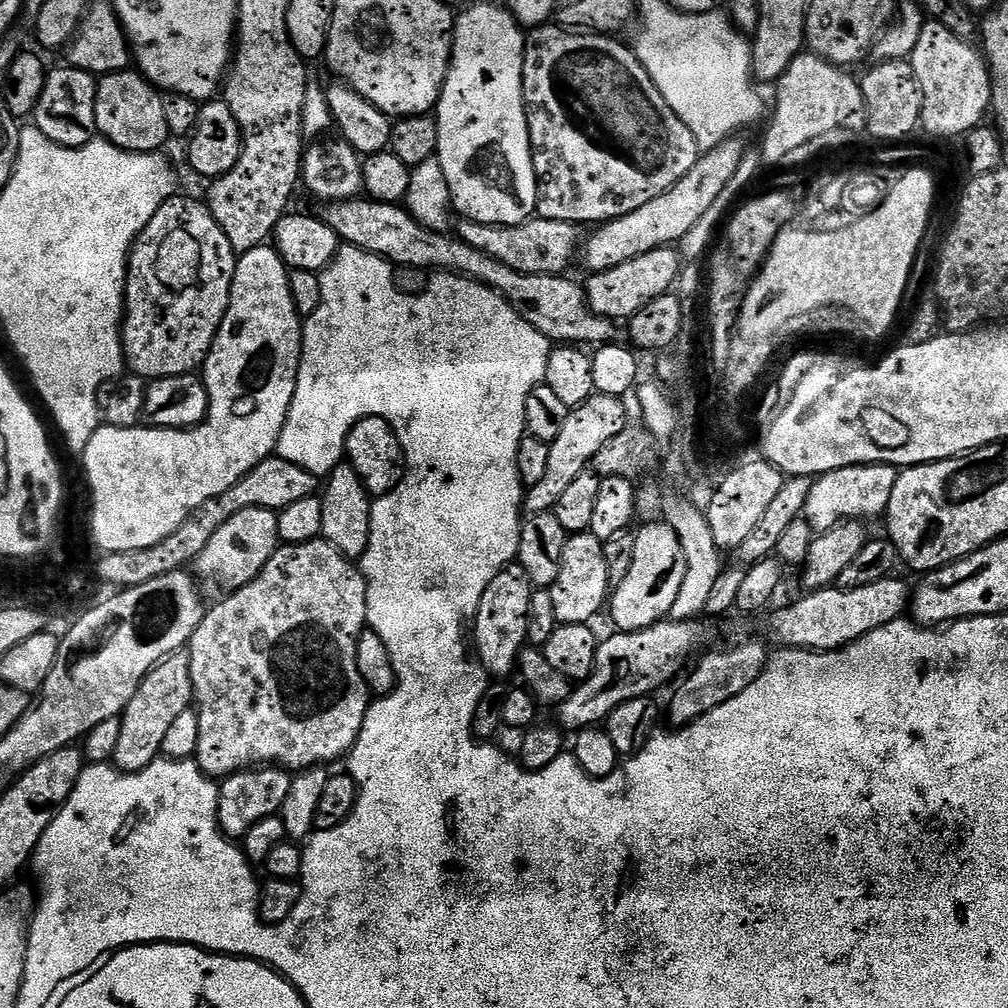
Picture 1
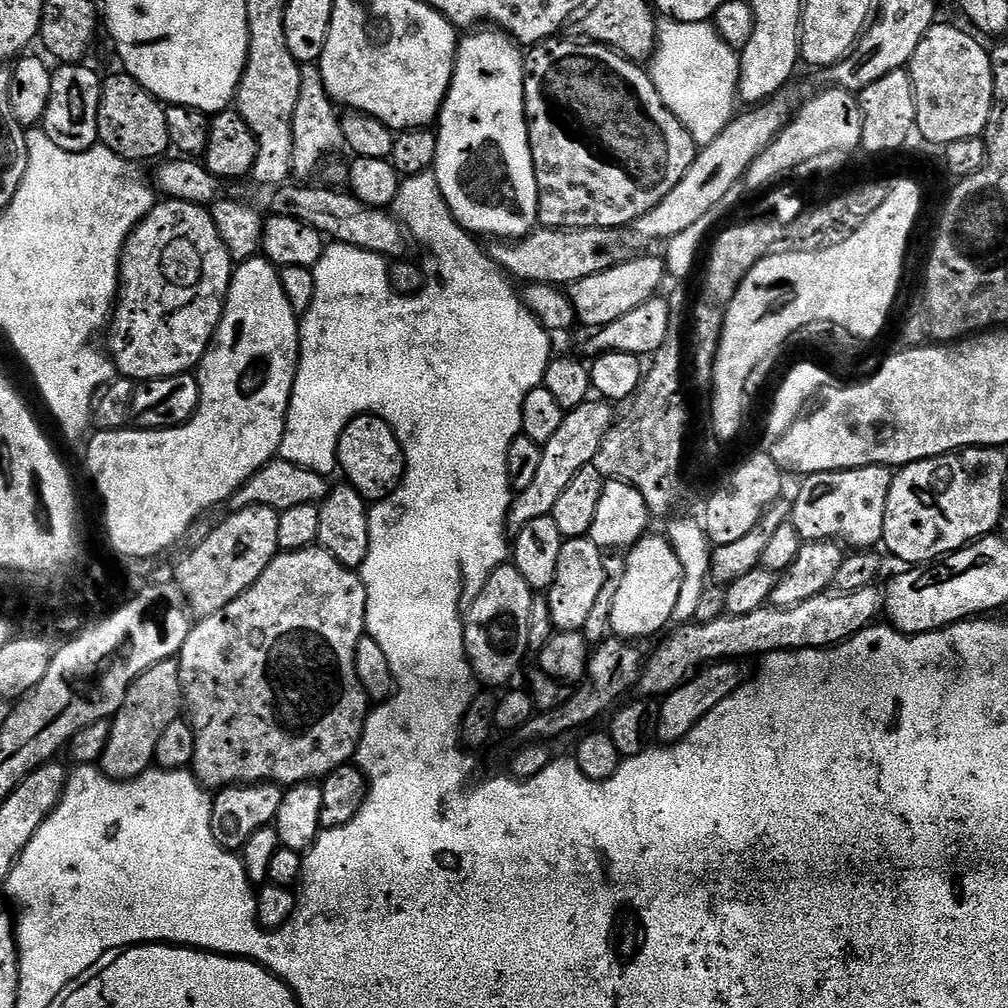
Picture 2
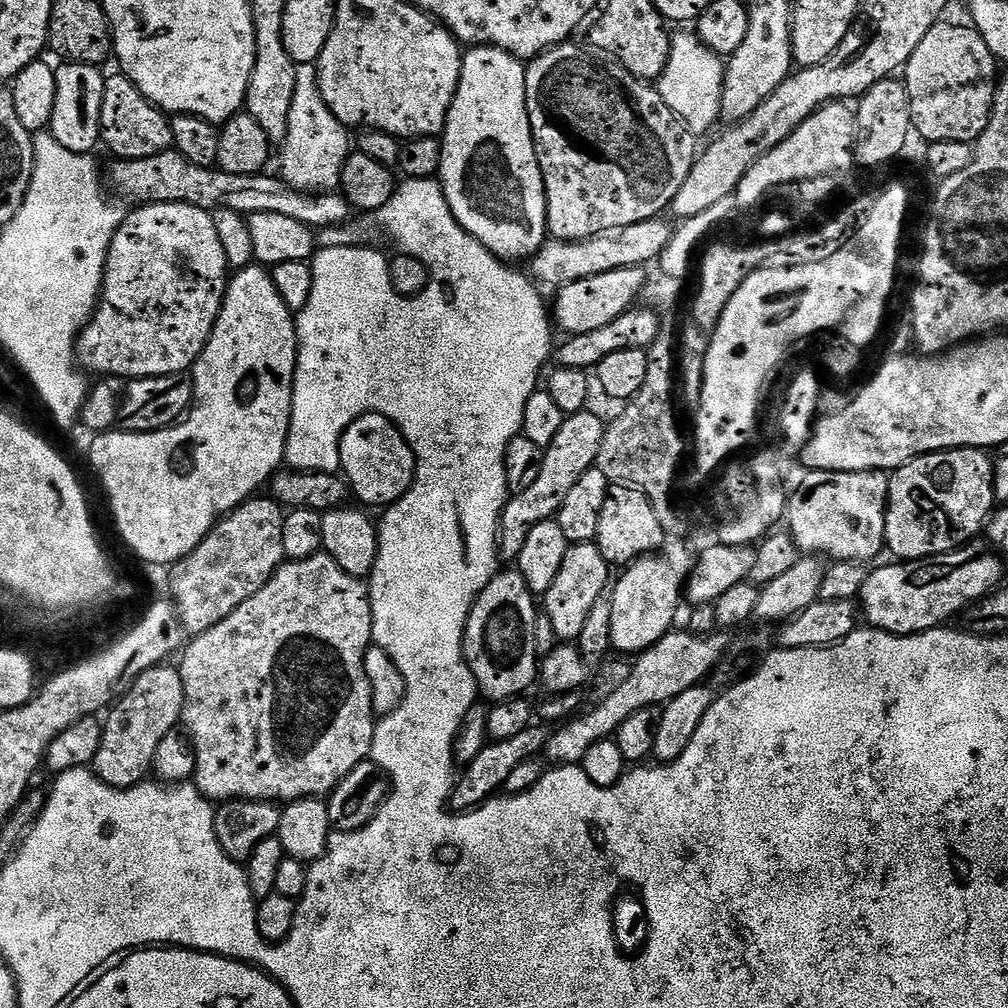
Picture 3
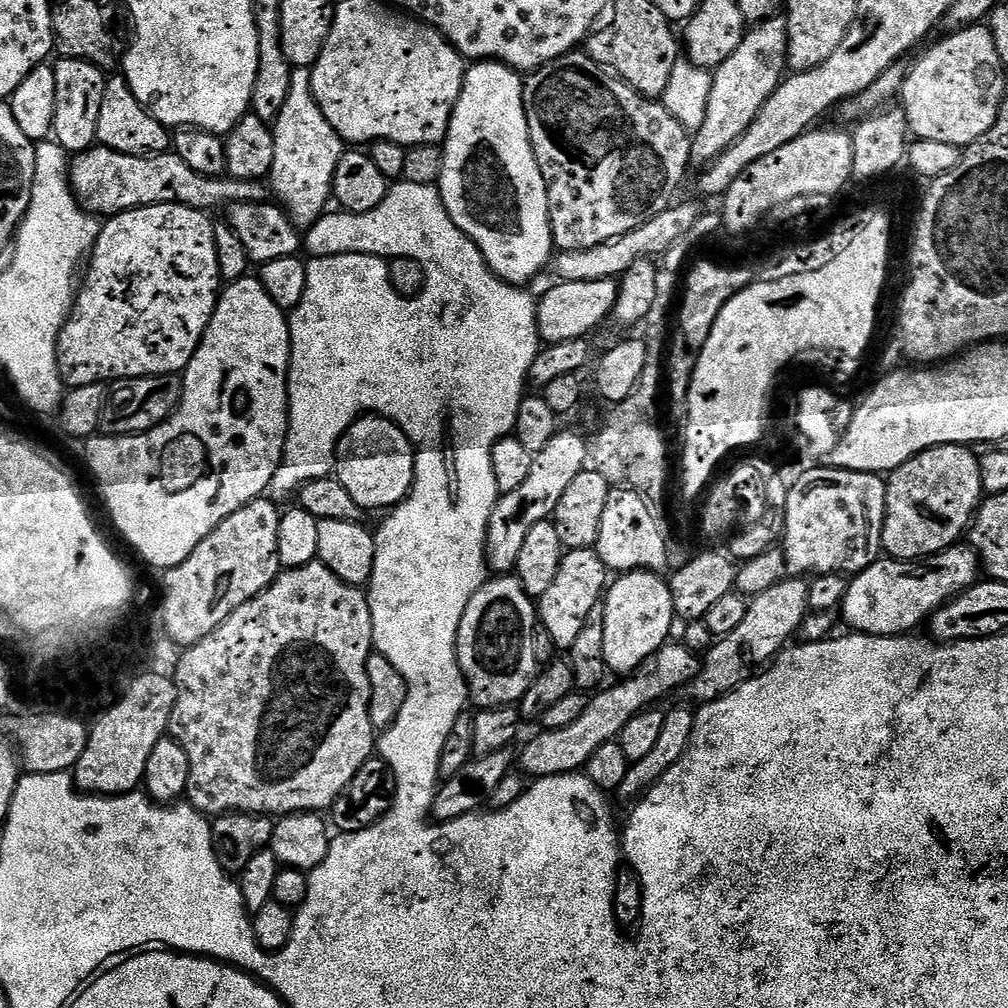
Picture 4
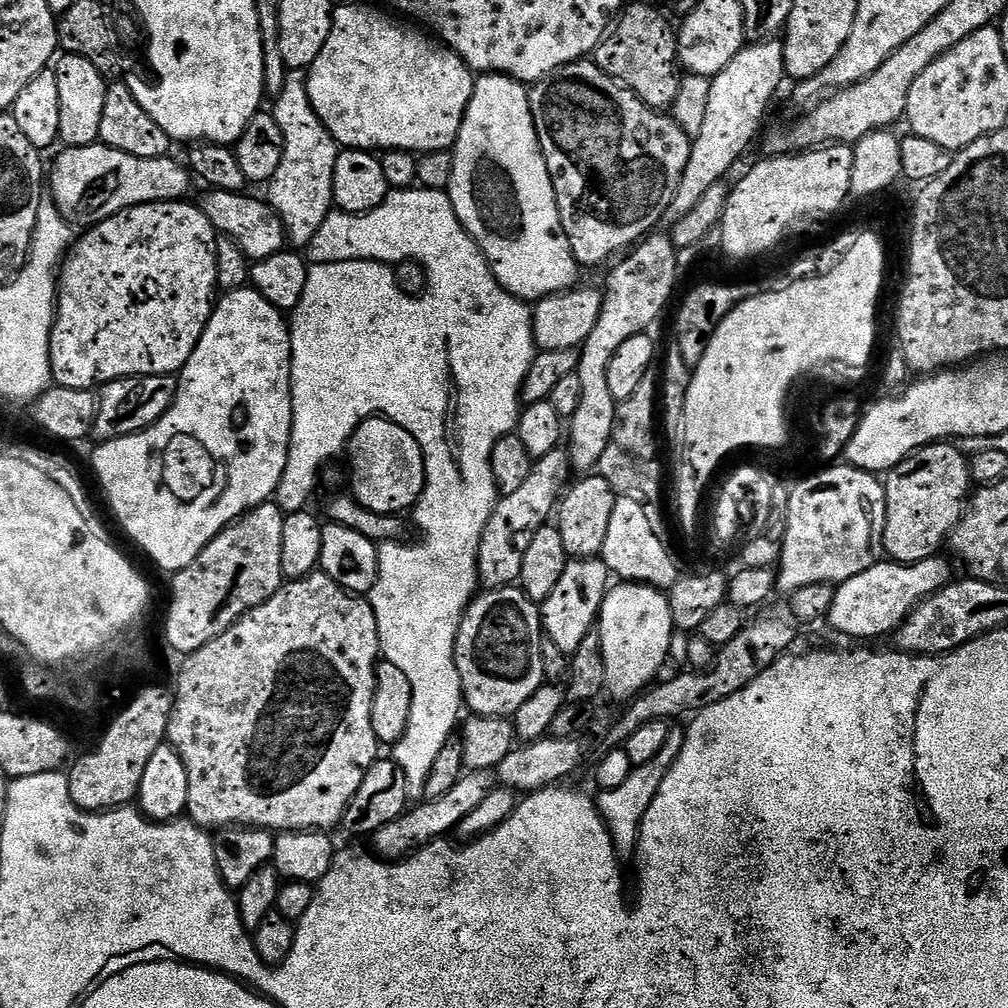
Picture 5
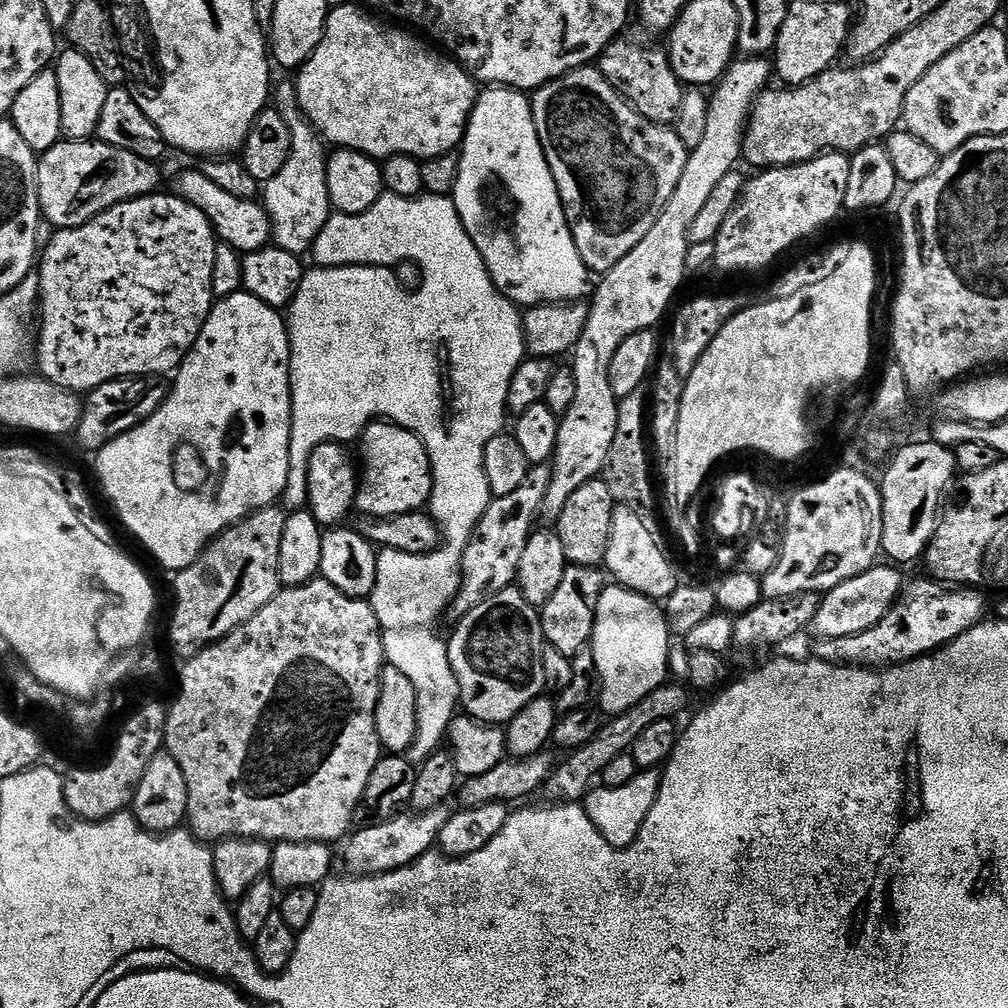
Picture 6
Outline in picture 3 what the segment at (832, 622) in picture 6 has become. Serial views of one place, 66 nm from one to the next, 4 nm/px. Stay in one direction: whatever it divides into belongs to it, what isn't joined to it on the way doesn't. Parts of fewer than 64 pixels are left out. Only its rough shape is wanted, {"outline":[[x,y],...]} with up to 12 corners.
{"outline":[[969,542],[873,567],[863,619],[895,636],[947,625],[1005,583],[1001,553]]}

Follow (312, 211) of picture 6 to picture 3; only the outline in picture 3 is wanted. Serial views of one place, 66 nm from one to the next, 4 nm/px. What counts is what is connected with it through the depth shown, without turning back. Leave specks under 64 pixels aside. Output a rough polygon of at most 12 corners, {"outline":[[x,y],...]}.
{"outline":[[316,64],[296,65],[278,169],[292,189],[339,187],[350,132]]}

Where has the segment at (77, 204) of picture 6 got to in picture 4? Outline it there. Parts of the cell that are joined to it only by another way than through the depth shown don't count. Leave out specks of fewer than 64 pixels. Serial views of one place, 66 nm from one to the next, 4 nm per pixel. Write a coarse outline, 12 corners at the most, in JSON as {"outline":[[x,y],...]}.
{"outline":[[99,146],[71,161],[100,218],[155,204],[263,204],[267,183],[206,178],[175,154]]}

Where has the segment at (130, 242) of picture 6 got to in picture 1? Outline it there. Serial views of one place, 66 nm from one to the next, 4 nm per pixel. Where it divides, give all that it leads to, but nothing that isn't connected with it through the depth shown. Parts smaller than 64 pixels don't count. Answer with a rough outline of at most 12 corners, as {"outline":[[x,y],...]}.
{"outline":[[167,200],[128,257],[124,358],[203,365],[237,253],[201,201]]}

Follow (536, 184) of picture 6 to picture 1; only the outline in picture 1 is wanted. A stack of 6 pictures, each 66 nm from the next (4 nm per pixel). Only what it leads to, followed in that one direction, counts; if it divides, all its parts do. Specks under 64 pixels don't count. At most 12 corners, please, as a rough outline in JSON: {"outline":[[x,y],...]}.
{"outline":[[454,20],[435,159],[461,217],[525,224],[525,29]]}

